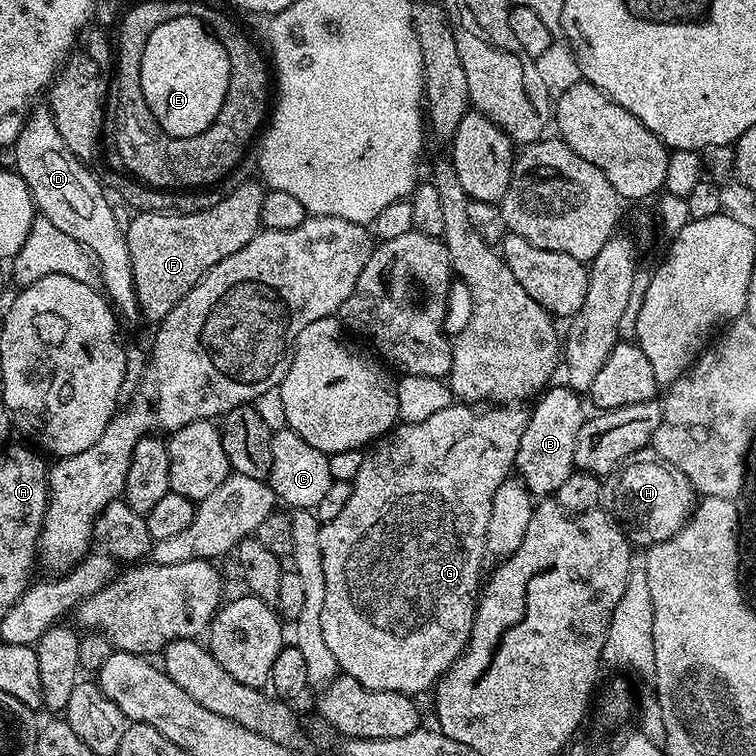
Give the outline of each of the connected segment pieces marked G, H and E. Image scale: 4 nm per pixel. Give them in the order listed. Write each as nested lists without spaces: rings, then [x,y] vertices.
[[[453,402],[450,406],[446,406],[446,410],[438,410],[438,414],[433,414],[433,416],[425,418],[422,422],[414,422],[413,424],[397,423],[392,431],[385,432],[379,440],[375,441],[367,449],[364,461],[362,462],[362,470],[358,470],[355,480],[351,481],[352,493],[350,494],[350,502],[346,502],[346,507],[338,513],[338,518],[321,523],[320,525],[322,570],[326,574],[326,602],[322,606],[322,638],[326,642],[326,647],[334,654],[337,669],[343,675],[354,678],[361,686],[375,692],[401,692],[407,696],[415,697],[417,695],[416,692],[424,692],[427,688],[429,691],[436,681],[455,664],[456,659],[464,653],[464,647],[468,644],[468,639],[472,633],[472,620],[476,616],[476,606],[478,603],[478,589],[482,584],[482,576],[480,580],[480,567],[486,564],[484,539],[486,538],[486,526],[490,526],[490,506],[494,502],[494,494],[498,490],[498,486],[502,486],[502,482],[513,475],[516,466],[516,455],[518,454],[518,442],[522,442],[522,434],[528,425],[529,415],[529,409],[524,406],[473,406],[467,402]]]
[[[633,458],[620,465],[615,472],[603,477],[599,507],[607,512],[633,545],[651,546],[666,542],[692,517],[698,496],[692,483],[665,460]]]
[[[199,15],[175,16],[164,20],[162,26],[158,26],[158,30],[146,38],[146,51],[142,53],[142,94],[158,126],[162,126],[162,130],[175,140],[194,138],[194,134],[202,134],[215,122],[228,93],[231,73],[228,52]]]

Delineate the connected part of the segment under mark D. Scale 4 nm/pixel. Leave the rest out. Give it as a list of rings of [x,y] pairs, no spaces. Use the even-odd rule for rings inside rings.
[[[33,107],[28,113],[28,120],[18,134],[14,145],[14,171],[32,191],[32,203],[36,205],[39,215],[54,222],[58,230],[70,234],[74,242],[92,253],[98,269],[99,283],[113,309],[123,319],[124,316],[128,320],[137,319],[140,316],[140,307],[134,294],[134,274],[130,266],[128,238],[104,197],[105,185],[101,181],[100,185],[95,174],[88,169],[91,167],[85,161],[79,160],[70,150],[70,146],[66,146],[62,134],[58,134],[58,126],[54,126],[51,111],[47,107],[40,107]]]

